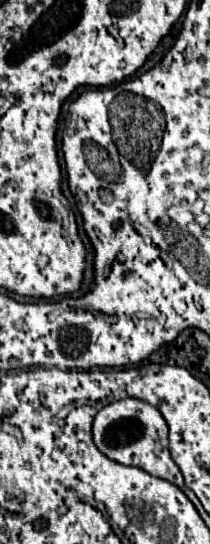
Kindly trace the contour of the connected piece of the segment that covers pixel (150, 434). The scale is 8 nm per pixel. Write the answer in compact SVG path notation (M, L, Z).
M121 399L107 407L103 407L93 421L93 441L97 449L107 455L109 459L121 463L121 465L133 465L143 471L147 471L153 477L165 479L169 483L175 483L179 489L187 489L183 483L183 475L169 453L169 441L167 441L167 423L163 415L149 403L141 399Z

